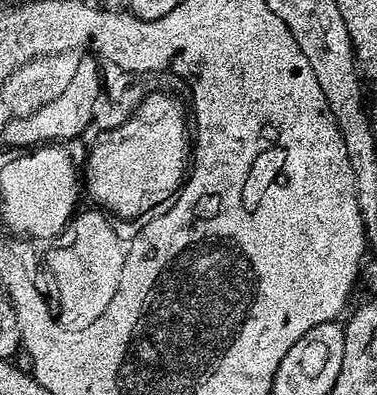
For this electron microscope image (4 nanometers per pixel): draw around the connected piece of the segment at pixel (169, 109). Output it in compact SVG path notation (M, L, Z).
M154 89L143 94L140 106L127 123L114 127L94 148L86 159L84 183L90 186L90 195L97 206L115 219L127 219L134 227L148 225L161 211L172 209L178 199L178 179L192 166L192 123L188 111L182 108L177 94Z

